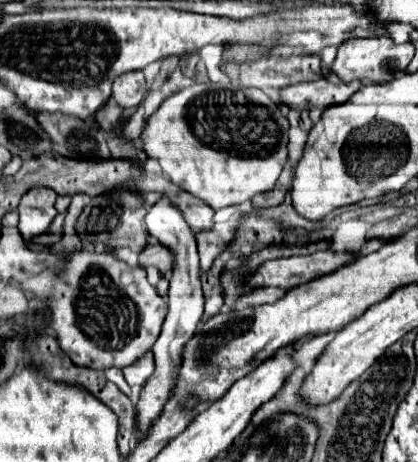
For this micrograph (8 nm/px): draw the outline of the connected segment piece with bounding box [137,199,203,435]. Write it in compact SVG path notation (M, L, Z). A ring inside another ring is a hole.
M161 199L157 201L145 217L149 235L157 239L157 243L161 243L163 247L167 247L173 253L173 277L169 283L169 313L165 317L161 335L157 339L157 343L153 345L153 353L155 353L155 373L151 375L151 379L147 381L147 385L141 389L141 397L137 403L137 429L139 435L145 433L145 425L149 425L149 421L153 421L153 417L157 417L157 413L163 411L165 401L169 401L169 391L173 389L173 377L177 373L177 363L181 357L181 345L185 345L185 341L189 341L189 337L193 337L195 327L203 315L203 293L201 293L201 271L199 271L199 255L197 255L197 245L195 245L195 233L191 231L191 227L185 223L183 215L179 209L175 209L169 199Z

